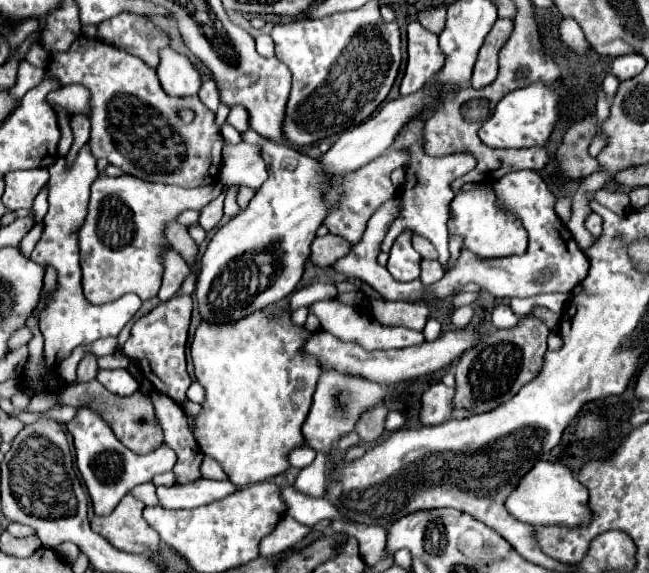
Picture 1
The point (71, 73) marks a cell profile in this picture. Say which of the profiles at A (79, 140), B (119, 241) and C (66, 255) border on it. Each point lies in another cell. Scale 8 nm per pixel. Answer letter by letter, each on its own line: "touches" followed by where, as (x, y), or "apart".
A: touches (90, 129)
B: touches (162, 182)
C: touches (90, 152)

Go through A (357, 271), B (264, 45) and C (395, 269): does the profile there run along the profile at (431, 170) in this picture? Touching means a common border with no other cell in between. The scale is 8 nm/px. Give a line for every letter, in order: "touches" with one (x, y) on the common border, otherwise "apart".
A: touches (390, 222)
B: apart
C: touches (398, 236)

